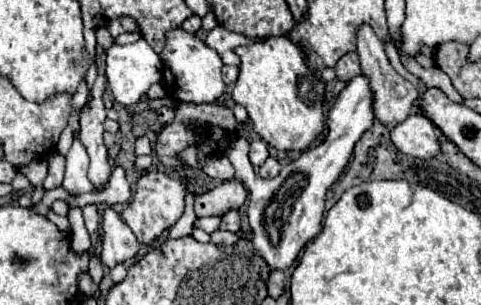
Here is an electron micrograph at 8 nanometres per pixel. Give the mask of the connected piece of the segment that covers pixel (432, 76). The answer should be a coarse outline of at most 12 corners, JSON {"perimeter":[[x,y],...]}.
{"perimeter":[[402,56],[410,74],[428,88],[440,88],[452,102],[464,102],[450,78],[440,68],[422,68],[416,60]]}

